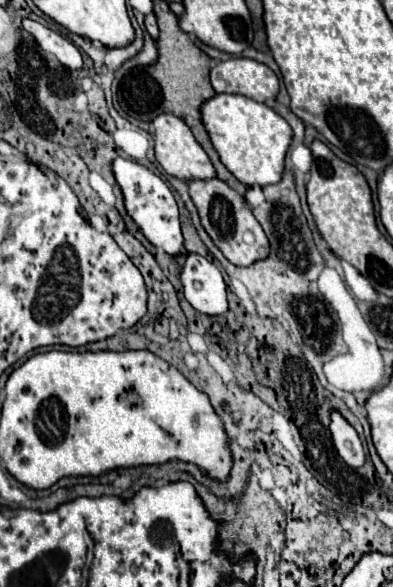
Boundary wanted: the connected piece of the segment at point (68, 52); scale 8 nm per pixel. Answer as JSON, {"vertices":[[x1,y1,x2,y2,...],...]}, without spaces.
{"vertices":[[24,18,22,26,24,26,24,30,28,30,36,38,36,42,40,44,42,50,52,52,64,66,74,68,74,70,82,68,82,54,67,37,47,26,42,26,36,20,30,20,30,18]]}

